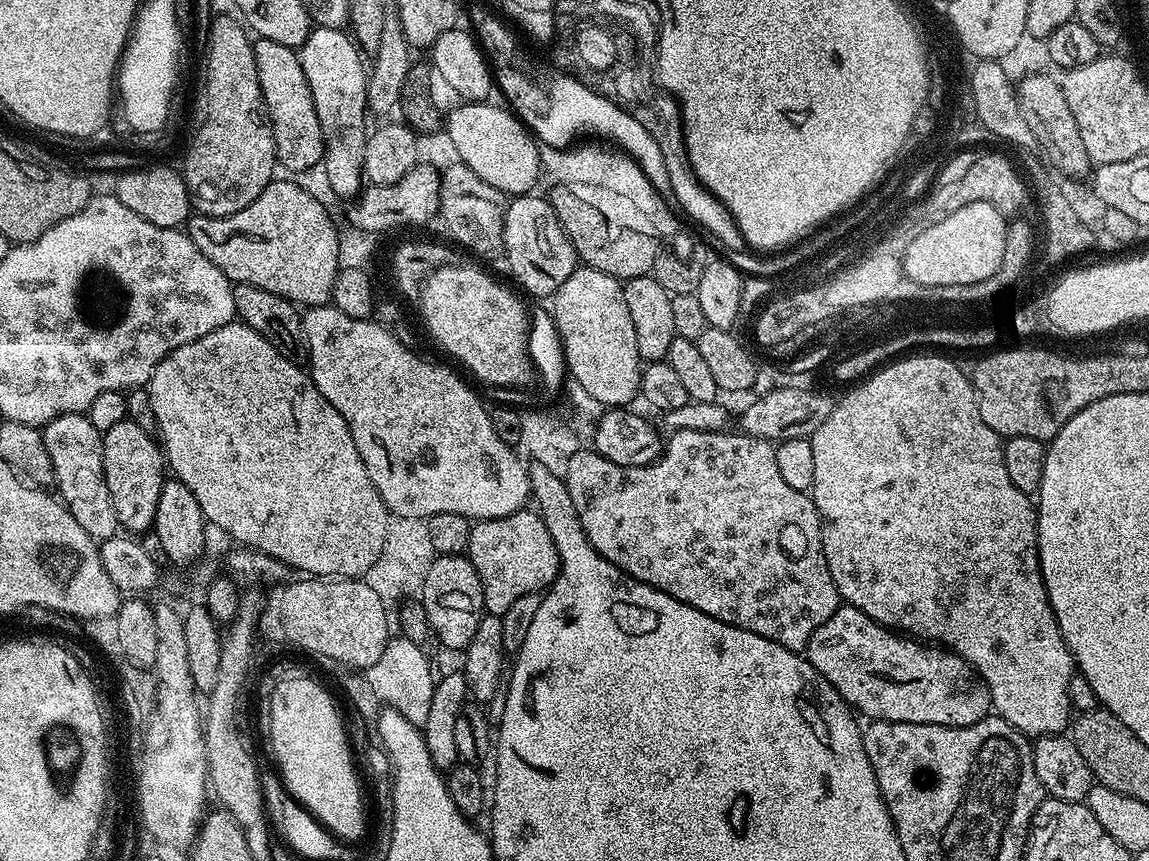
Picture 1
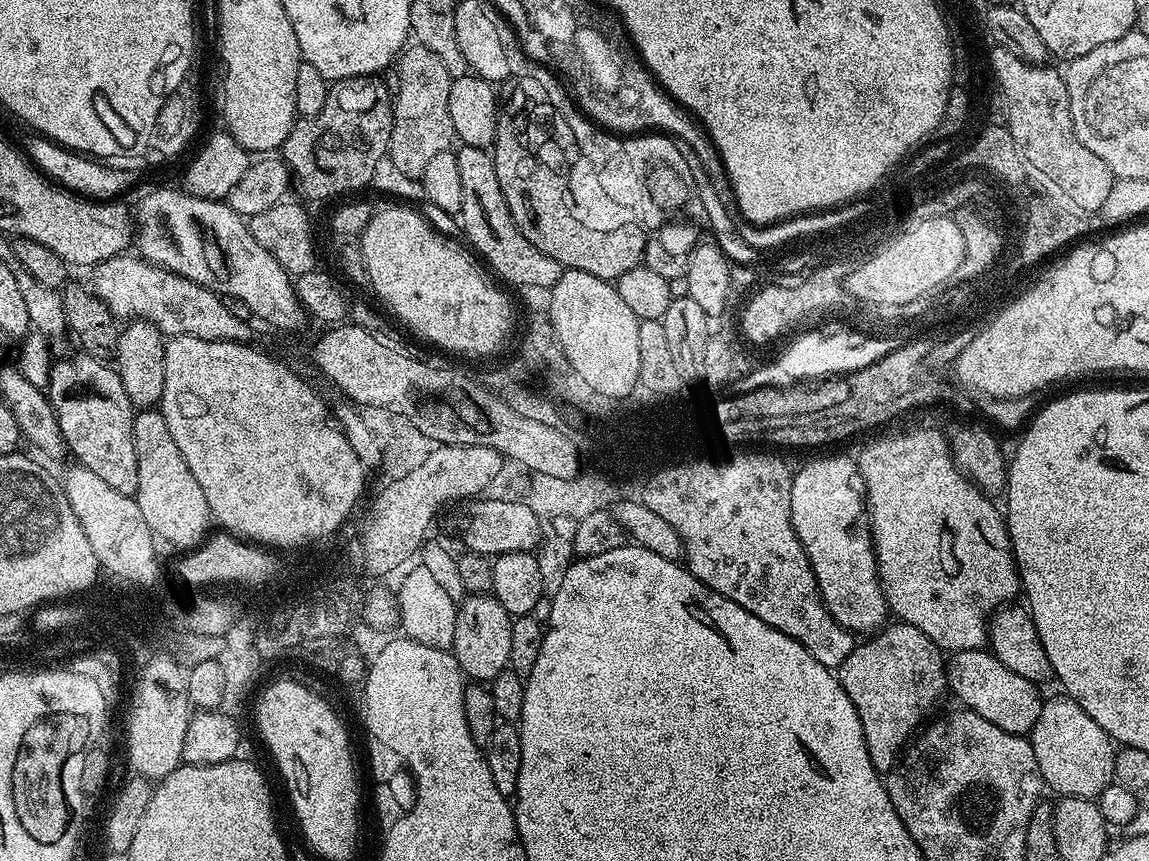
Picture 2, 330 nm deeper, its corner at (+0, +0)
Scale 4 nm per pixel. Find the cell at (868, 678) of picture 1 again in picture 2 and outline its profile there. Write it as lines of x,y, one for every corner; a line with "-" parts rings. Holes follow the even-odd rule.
975,648
965,652
954,652
947,657
949,693
953,692
961,700
963,707
974,714
982,714
986,722
994,722
994,726
1006,730
1015,736
1031,733
1034,722
1038,722
1038,714
1042,703
1041,689
1031,684
1022,674
1014,674
1014,670
1002,666
991,651

